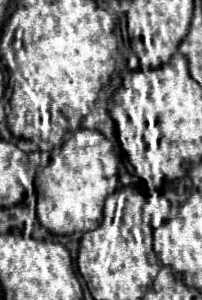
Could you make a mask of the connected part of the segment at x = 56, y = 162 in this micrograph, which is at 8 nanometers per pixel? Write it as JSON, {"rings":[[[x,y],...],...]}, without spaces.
{"rings":[[[79,129],[51,157],[47,177],[37,191],[37,219],[55,235],[71,235],[75,231],[97,229],[103,217],[103,203],[117,189],[119,157],[111,141],[99,131]]]}

